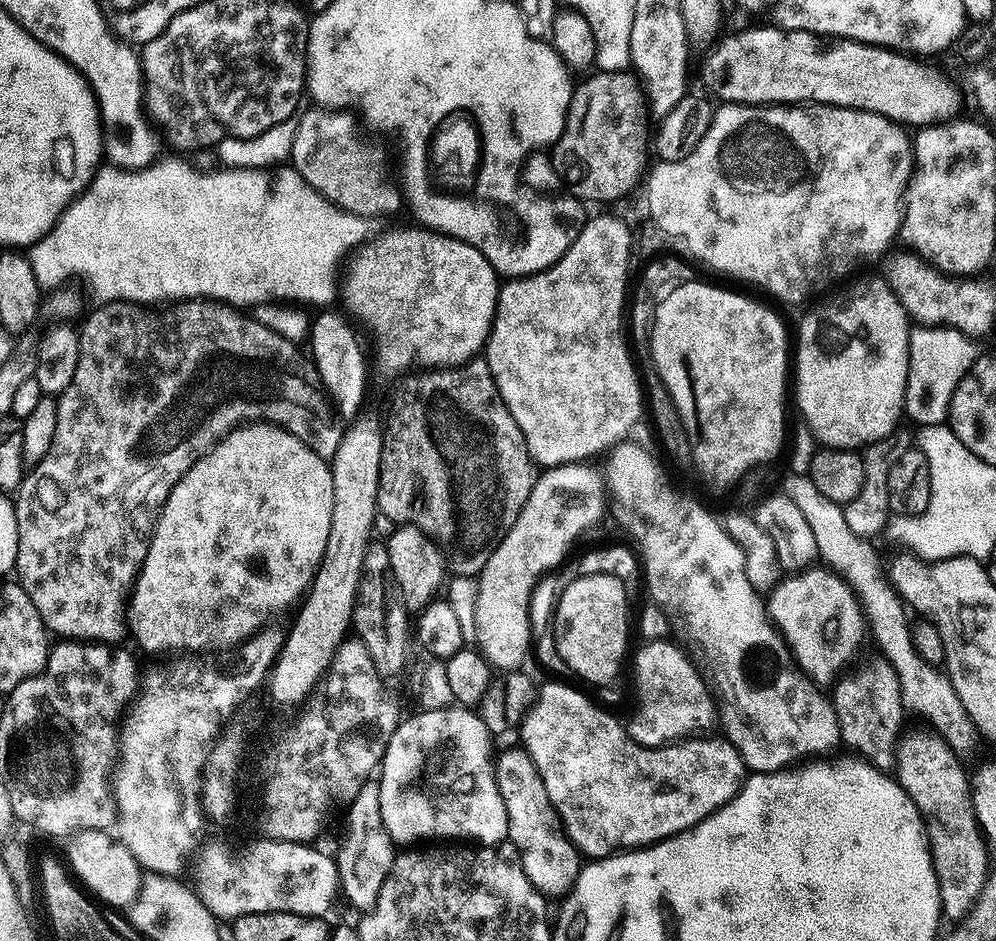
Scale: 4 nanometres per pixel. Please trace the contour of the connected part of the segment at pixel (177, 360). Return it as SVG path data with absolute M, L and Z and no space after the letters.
M185 298L173 303L165 312L156 313L152 306L134 304L126 300L113 300L101 303L88 316L84 328L79 329L80 353L78 354L78 370L74 370L74 378L70 378L70 386L61 392L56 400L58 422L54 426L54 442L50 442L50 450L20 481L14 492L16 521L18 522L18 558L14 569L15 579L26 590L30 602L34 602L34 610L42 618L45 629L49 633L66 640L83 640L94 644L119 645L126 636L126 605L132 595L132 585L136 583L140 568L148 553L148 543L152 531L160 517L166 498L170 498L170 490L217 444L222 437L249 422L276 424L286 429L294 438L306 442L318 458L332 461L340 445L342 424L334 411L325 389L315 379L307 380L300 373L300 352L295 343L260 325L251 315L241 309L223 304L221 300L205 300L203 298Z

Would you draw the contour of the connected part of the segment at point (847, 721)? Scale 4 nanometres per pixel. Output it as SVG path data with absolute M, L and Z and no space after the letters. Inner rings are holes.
M884 658L860 668L849 680L837 679L830 699L840 723L840 738L859 759L881 770L896 763L896 742L902 735L906 705L900 693L898 674ZM901 727L901 728L900 728Z

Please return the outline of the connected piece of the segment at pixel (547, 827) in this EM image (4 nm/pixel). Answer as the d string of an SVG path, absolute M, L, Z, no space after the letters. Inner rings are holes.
M523 747L508 748L495 757L496 781L498 794L502 794L502 802L506 806L508 819L508 840L518 850L522 870L534 882L534 886L545 897L563 898L574 886L582 867L582 857L577 848L568 841L550 798L546 794L546 786L542 786L542 778Z

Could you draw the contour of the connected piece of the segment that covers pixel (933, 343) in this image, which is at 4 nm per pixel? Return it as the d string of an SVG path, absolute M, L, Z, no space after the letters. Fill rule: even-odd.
M945 325L916 326L911 329L908 337L907 384L904 395L904 411L907 419L910 418L918 426L940 425L947 421L953 392L977 358L978 349L973 344L975 343L961 331Z

